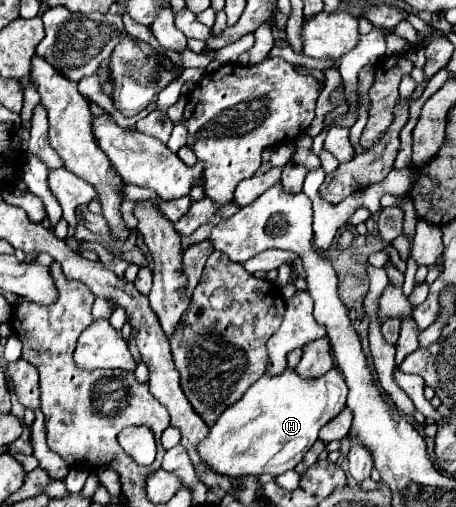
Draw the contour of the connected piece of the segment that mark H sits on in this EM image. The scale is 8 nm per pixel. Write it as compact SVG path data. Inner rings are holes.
M293 368L277 376L265 372L237 404L225 408L209 436L199 444L199 456L211 470L229 478L247 474L279 476L303 460L319 430L345 408L347 395L347 384L337 368L321 378L303 378Z

